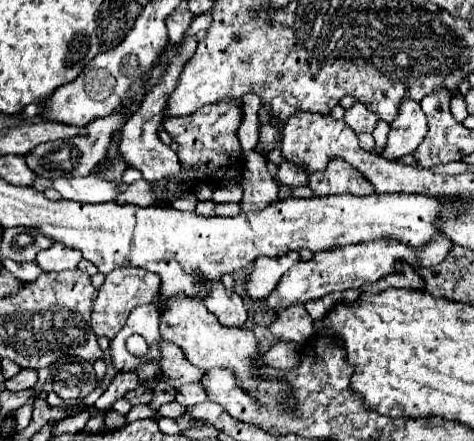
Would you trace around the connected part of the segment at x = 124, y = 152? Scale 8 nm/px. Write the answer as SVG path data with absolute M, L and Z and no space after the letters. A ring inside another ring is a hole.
M193 36L193 38L189 38L189 40L181 46L177 58L173 58L173 62L169 64L169 68L167 68L165 76L161 78L161 82L153 88L151 94L145 96L141 108L139 108L139 110L133 114L133 118L129 118L127 124L121 128L121 136L119 136L119 156L125 160L127 168L139 170L141 176L143 176L147 182L159 182L159 180L163 180L163 178L179 176L179 174L185 172L185 166L179 164L177 154L175 154L169 146L165 146L165 144L159 140L157 130L159 130L159 126L161 126L161 122L163 122L163 112L161 112L161 110L165 110L165 102L167 102L167 96L169 96L169 90L175 88L177 78L179 78L179 74L181 74L181 68L183 68L183 64L193 56L195 48L197 48L197 38Z

